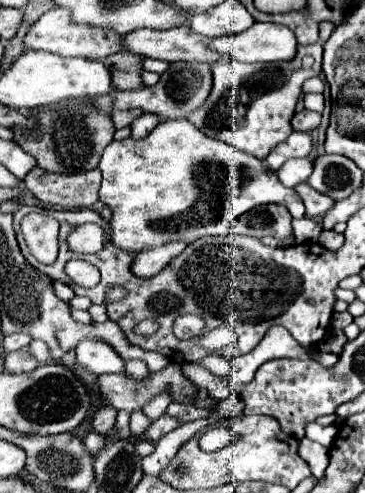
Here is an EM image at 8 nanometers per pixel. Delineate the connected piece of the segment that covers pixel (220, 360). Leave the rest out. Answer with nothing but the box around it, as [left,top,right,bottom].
[197,355,233,377]

